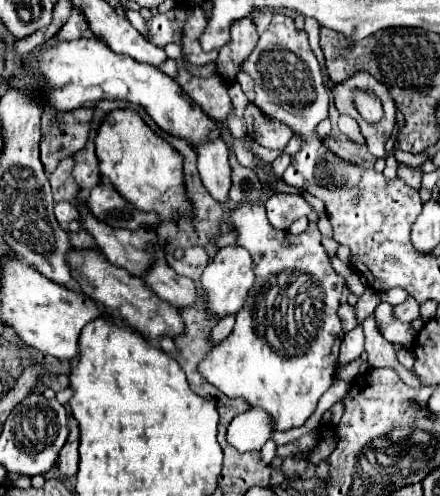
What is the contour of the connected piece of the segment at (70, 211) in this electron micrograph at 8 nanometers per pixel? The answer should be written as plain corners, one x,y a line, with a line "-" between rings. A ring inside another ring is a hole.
66,201
64,203
56,203
54,213
56,213
58,223
62,223
62,225
66,225
66,223
70,223
70,221
74,221
74,219
80,217
78,209
72,203
66,203

